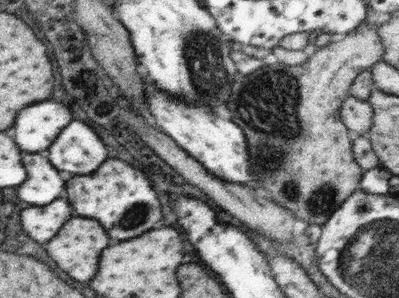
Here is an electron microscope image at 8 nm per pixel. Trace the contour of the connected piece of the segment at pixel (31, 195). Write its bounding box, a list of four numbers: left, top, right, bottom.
[16,154,68,206]

